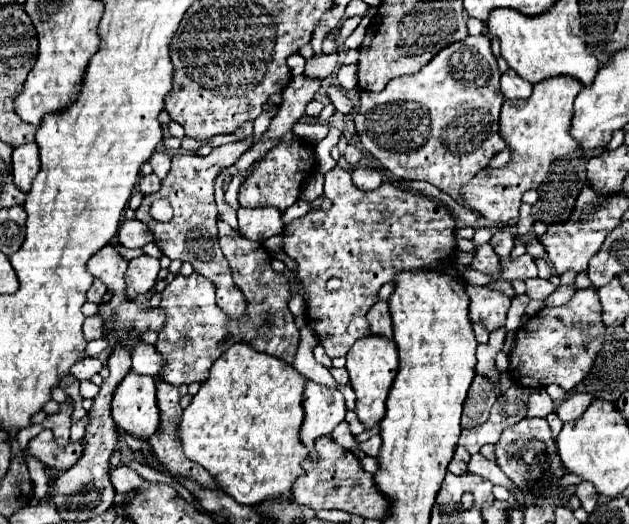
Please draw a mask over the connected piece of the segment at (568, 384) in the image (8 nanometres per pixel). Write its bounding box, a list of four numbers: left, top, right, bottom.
[509,288,605,390]

